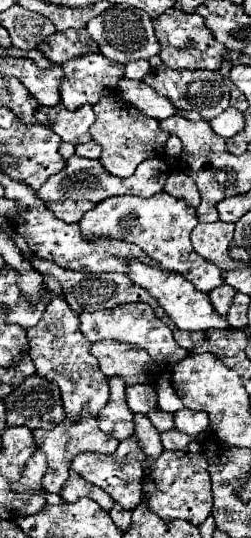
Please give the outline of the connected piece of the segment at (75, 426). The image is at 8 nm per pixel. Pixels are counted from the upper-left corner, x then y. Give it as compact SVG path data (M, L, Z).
M62 421L58 423L54 429L44 431L44 429L36 429L32 431L36 445L46 453L46 463L48 469L42 477L42 489L48 493L60 493L62 489L62 481L68 479L68 469L70 469L70 461L84 451L90 453L100 453L100 455L110 455L112 449L118 445L118 441L114 437L110 437L108 433L102 433L98 427L98 421Z

